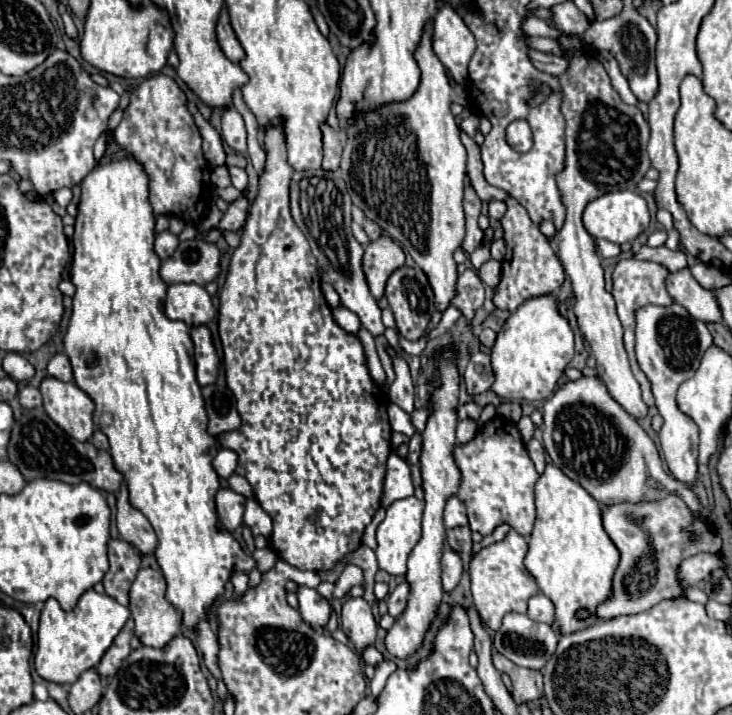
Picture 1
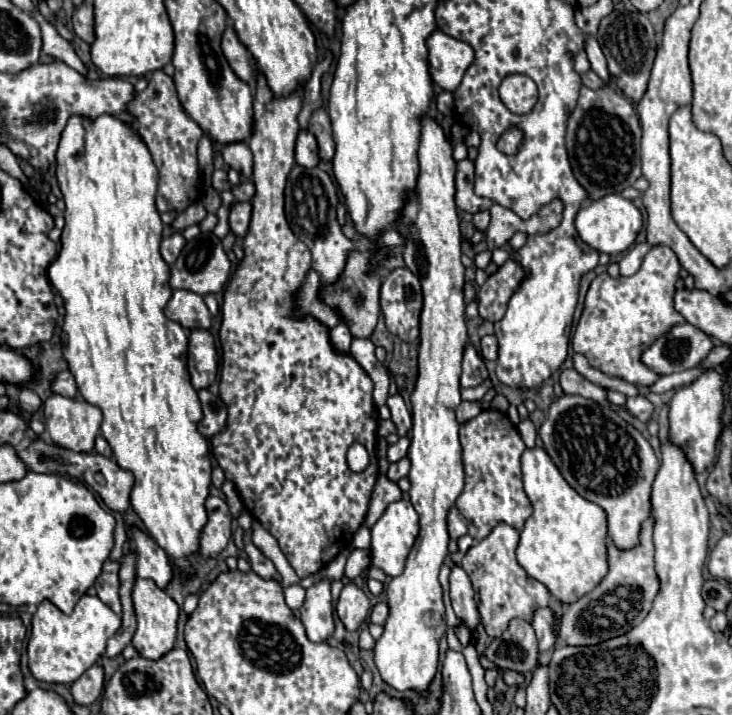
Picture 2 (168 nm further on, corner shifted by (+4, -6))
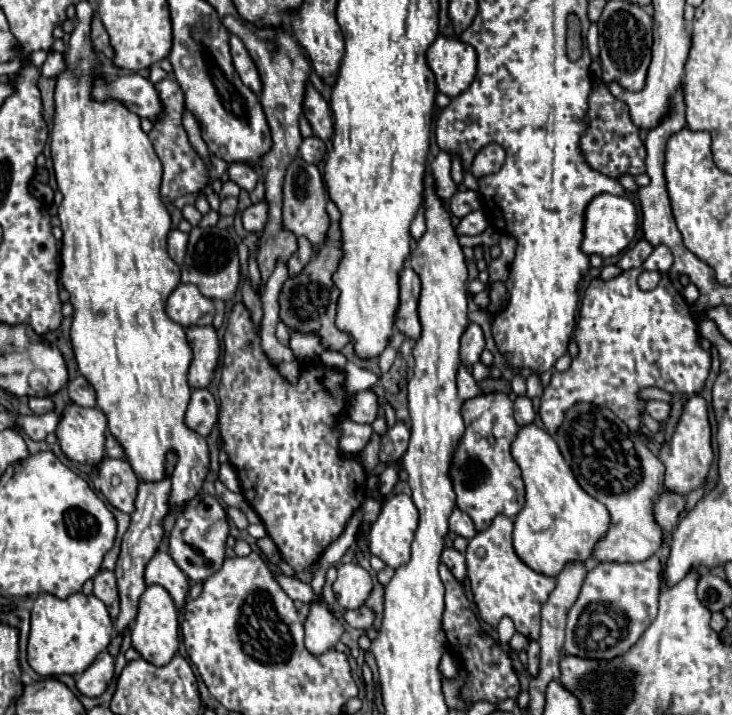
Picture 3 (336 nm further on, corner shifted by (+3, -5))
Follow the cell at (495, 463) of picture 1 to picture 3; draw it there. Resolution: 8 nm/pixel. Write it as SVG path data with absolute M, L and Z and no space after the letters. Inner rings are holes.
M483 394L463 404L465 434L453 456L451 478L457 494L457 508L463 508L481 532L497 514L515 518L525 506L525 486L519 466L511 456L511 444L517 436L513 402L507 394Z

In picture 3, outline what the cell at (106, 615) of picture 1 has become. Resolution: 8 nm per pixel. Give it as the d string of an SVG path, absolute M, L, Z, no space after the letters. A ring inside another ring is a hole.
M83 592L71 594L67 600L59 600L51 594L39 594L31 610L31 634L29 634L29 666L43 678L61 674L81 674L111 642L113 622L105 604Z

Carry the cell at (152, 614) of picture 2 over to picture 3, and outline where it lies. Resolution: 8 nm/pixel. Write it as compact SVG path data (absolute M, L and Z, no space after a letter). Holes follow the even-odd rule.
M147 586L147 590L141 594L139 600L139 614L135 618L135 624L131 626L131 640L133 648L151 664L163 666L167 664L177 648L179 648L179 620L177 620L177 608L173 598L163 586Z

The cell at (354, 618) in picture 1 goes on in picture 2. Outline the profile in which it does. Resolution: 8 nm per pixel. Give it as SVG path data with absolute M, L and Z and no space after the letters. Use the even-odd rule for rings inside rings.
M346 581L340 591L340 599L336 603L336 613L348 631L354 631L360 627L360 623L368 617L370 607L372 605L366 593L360 587L356 587L354 581Z

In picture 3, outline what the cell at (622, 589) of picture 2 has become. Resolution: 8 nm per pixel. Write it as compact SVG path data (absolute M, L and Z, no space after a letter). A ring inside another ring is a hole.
M657 556L635 564L599 562L593 566L583 580L577 602L569 610L565 654L611 660L631 648L657 616L659 572L661 564Z

